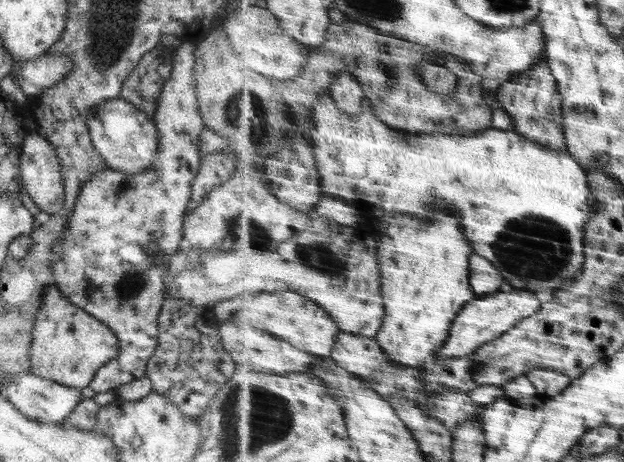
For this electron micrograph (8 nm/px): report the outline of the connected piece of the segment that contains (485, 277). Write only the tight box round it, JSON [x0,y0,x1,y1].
[470,253,505,296]

